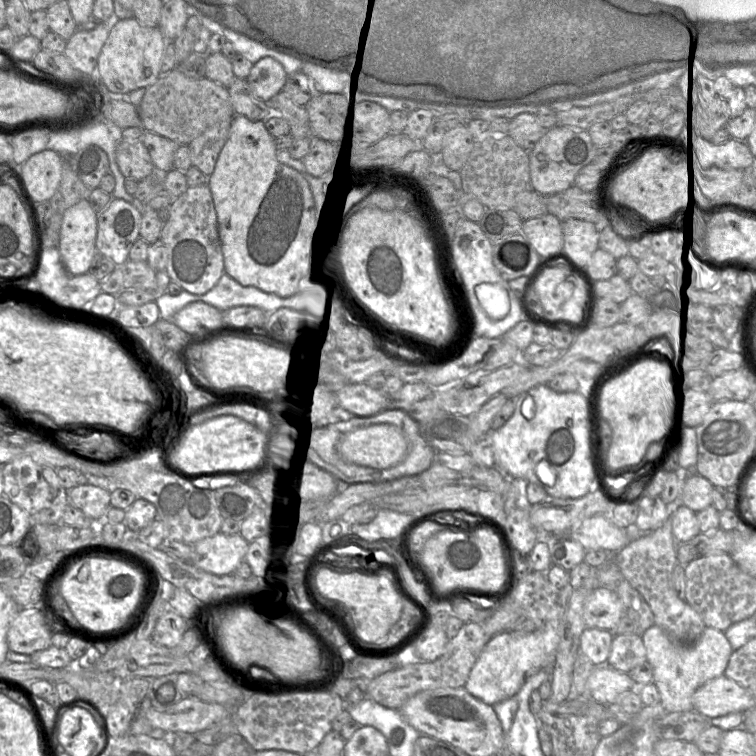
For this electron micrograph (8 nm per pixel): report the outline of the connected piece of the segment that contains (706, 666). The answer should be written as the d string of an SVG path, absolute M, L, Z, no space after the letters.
M653 625L642 635L646 661L652 667L653 682L658 689L661 703L667 712L693 710L694 692L705 683L724 675L733 649L724 632L706 627L690 644L673 640L658 625Z

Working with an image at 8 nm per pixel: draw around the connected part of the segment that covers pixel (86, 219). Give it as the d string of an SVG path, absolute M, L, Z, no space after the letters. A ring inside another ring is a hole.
M88 199L79 201L64 212L58 250L69 274L89 272L97 252L97 232L98 214Z

